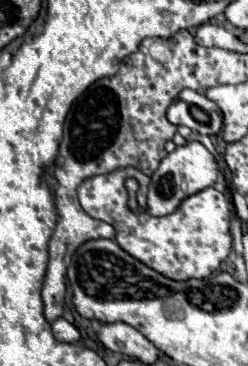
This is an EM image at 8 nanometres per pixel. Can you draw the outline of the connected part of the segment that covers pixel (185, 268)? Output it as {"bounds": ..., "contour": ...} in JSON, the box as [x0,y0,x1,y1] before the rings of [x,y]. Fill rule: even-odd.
{"bounds":[78,168,232,280],"contour":[[[122,168],[104,176],[88,178],[78,188],[78,198],[86,214],[96,220],[108,222],[116,230],[116,244],[142,264],[148,264],[152,270],[168,276],[170,280],[188,280],[188,278],[208,278],[214,274],[226,256],[232,250],[230,236],[230,202],[216,188],[204,188],[180,202],[174,214],[154,218],[146,212],[146,192],[150,178],[136,168]],[[126,178],[138,180],[138,204],[144,212],[134,214],[128,210],[128,190],[124,186]]]}

